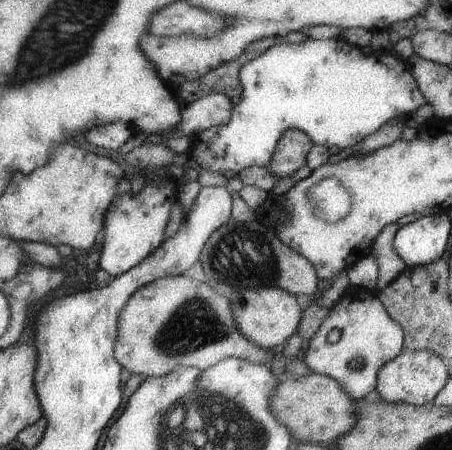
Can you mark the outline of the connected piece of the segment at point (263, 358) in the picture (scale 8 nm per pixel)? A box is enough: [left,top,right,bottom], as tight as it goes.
[114,274,274,377]

